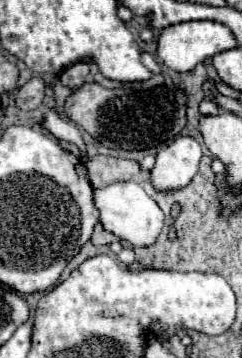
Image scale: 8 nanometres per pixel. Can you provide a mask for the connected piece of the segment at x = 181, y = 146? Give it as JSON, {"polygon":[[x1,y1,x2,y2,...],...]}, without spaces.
{"polygon":[[177,137,157,153,151,183,159,193,171,193,189,185,201,161,201,145,193,137]]}

